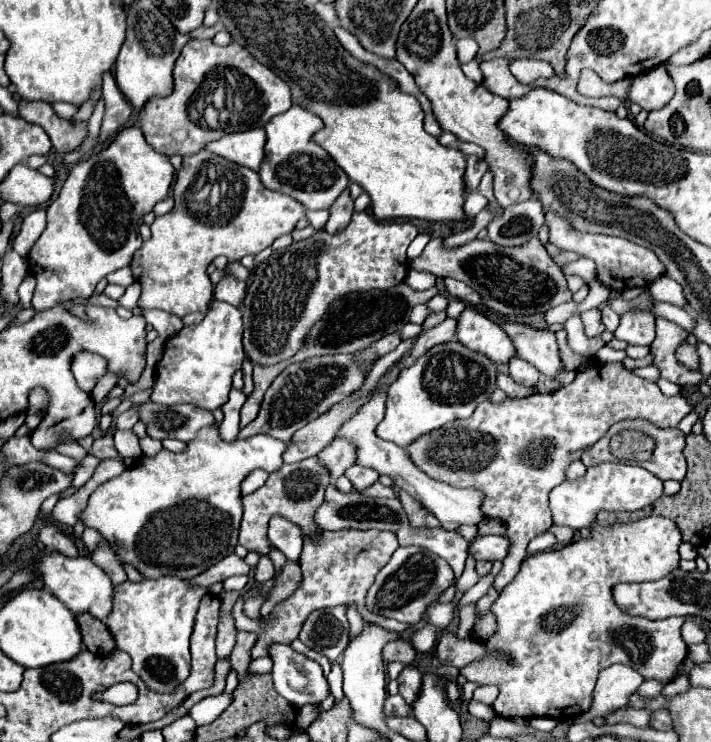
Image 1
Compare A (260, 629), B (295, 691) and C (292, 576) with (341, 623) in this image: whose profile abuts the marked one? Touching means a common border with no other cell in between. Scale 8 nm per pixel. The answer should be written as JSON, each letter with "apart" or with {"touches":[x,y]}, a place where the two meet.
{"A":{"touches":[316,610]},"B":{"touches":[327,683]},"C":"apart"}

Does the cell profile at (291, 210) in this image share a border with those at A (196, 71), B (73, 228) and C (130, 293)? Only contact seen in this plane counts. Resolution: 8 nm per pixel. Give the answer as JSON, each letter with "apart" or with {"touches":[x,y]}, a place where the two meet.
{"A":{"touches":[194,153]},"B":{"touches":[134,253]},"C":{"touches":[141,291]}}

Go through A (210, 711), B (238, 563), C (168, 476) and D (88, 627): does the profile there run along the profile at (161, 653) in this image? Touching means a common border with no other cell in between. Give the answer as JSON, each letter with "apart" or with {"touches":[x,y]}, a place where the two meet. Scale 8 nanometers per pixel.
{"A":"apart","B":{"touches":[197,584]},"C":{"touches":[167,574]},"D":{"touches":[111,634]}}

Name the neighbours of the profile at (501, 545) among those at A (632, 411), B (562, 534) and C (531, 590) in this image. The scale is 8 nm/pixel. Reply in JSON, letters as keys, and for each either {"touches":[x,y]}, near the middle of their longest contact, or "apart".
{"A":{"touches":[508,547]},"B":"apart","C":"apart"}

